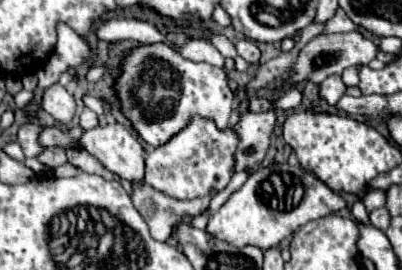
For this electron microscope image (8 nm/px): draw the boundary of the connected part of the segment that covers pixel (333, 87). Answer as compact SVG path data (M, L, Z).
M330 76L330 78L326 78L322 84L320 84L320 98L322 100L326 100L328 104L336 104L340 98L342 98L342 94L346 92L346 86L344 86L344 82L342 82L342 78L340 76Z

